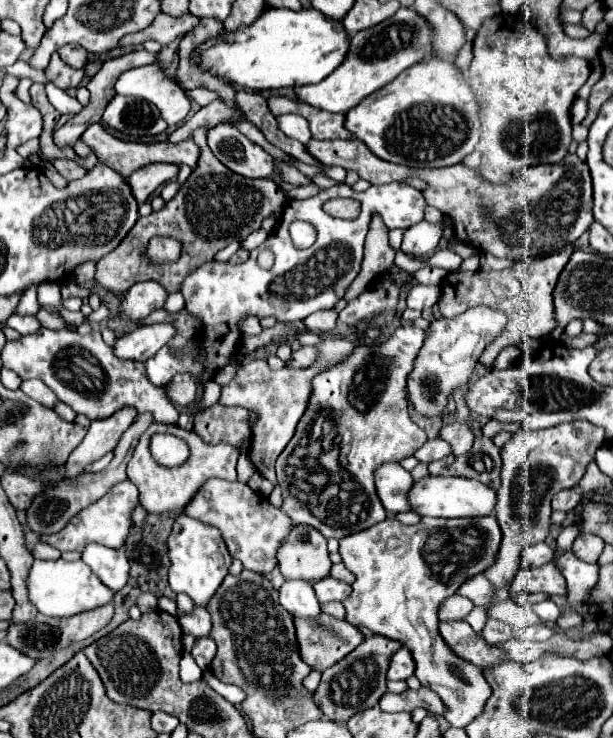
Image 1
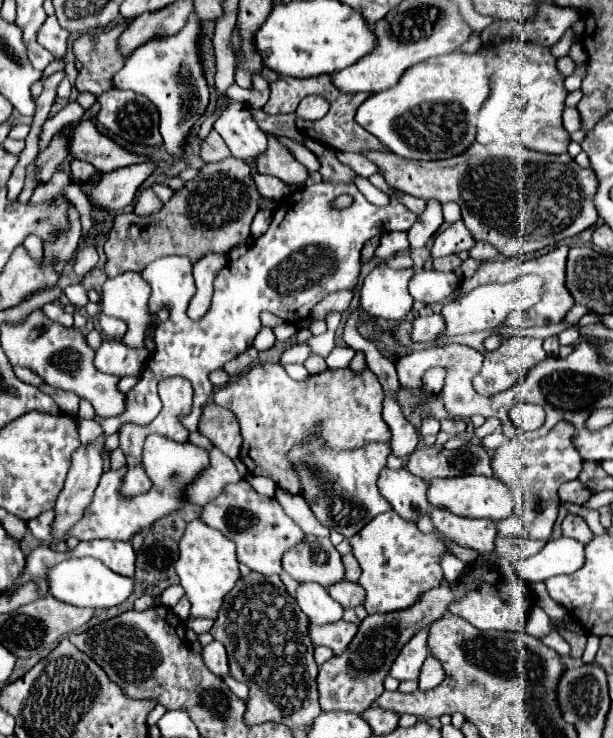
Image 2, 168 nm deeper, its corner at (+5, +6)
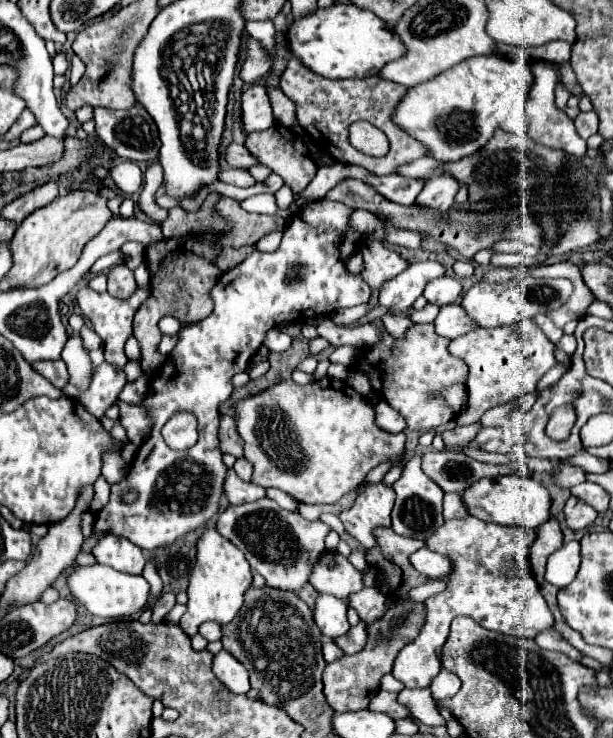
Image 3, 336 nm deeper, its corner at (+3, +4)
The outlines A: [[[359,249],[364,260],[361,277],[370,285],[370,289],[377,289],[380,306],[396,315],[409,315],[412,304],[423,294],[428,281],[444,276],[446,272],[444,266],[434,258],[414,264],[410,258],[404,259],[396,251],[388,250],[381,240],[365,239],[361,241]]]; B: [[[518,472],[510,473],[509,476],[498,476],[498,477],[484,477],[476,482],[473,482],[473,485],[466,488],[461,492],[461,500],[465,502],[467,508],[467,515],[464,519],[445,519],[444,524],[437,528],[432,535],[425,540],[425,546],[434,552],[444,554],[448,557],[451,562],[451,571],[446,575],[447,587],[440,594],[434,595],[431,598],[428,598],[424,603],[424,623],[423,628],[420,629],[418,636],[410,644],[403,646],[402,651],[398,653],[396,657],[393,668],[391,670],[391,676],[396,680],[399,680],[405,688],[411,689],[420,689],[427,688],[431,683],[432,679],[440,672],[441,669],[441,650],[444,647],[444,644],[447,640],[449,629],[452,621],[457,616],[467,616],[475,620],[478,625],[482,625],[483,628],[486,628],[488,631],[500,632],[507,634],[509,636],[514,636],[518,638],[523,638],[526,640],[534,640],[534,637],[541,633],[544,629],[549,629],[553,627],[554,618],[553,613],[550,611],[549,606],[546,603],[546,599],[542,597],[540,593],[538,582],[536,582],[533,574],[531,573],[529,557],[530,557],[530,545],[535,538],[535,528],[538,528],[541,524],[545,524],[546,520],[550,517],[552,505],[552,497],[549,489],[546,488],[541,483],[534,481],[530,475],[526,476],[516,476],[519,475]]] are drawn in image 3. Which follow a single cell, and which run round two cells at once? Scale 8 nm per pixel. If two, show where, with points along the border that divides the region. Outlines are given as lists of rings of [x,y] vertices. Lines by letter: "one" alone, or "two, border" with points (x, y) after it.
A: two, border (410, 260), (404, 269), (384, 281), (379, 287), (379, 291)
B: two, border (467, 515), (474, 515), (479, 519), (501, 525), (519, 525), (527, 529), (534, 529)

